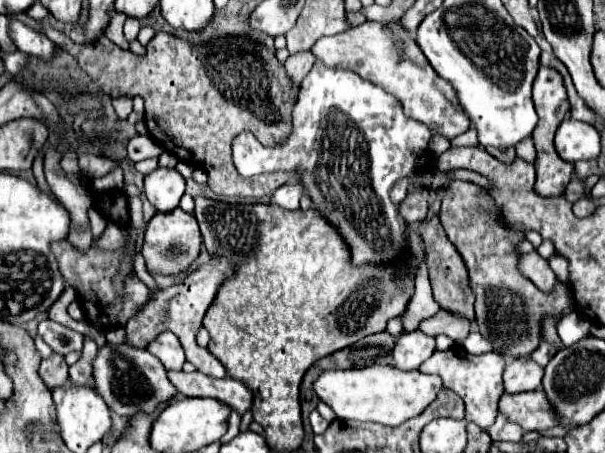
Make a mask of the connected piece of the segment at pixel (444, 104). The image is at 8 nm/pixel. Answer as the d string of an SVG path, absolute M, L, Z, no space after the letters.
M400 20L364 22L362 26L346 30L342 34L320 38L312 46L312 50L322 64L352 70L364 80L380 84L386 92L394 94L404 104L406 116L424 122L428 128L446 138L454 138L466 132L470 126L454 96L452 86L442 80L434 72L434 68L430 68L430 62L426 60L426 56L422 56L422 50L418 48L414 36L400 26Z

